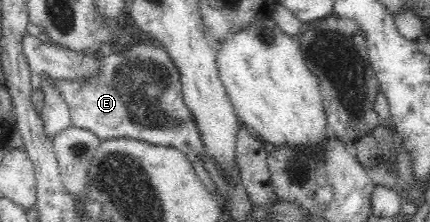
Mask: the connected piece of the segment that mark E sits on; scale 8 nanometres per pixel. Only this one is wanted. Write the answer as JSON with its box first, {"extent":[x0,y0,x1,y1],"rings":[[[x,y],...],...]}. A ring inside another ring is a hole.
{"extent":[54,31,234,183],"rings":[[[137,31],[129,45],[119,51],[107,49],[99,59],[97,72],[87,80],[54,80],[54,87],[70,108],[73,126],[95,133],[100,140],[124,136],[172,147],[193,163],[209,158],[230,183],[234,176],[220,168],[216,158],[207,155],[195,117],[184,101],[179,69],[162,46]]]}

